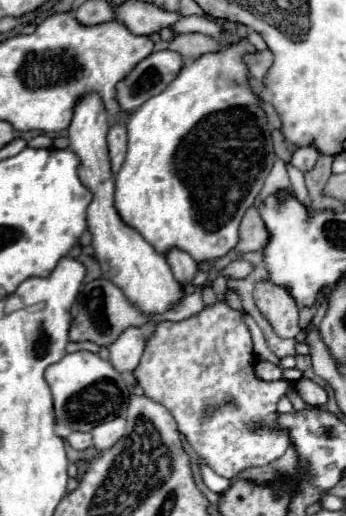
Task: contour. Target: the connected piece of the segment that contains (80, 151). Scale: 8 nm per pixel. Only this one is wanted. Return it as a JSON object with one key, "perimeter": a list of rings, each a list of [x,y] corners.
{"perimeter":[[[96,91],[82,95],[74,105],[74,117],[68,127],[68,137],[70,149],[80,157],[80,179],[94,193],[94,199],[88,205],[88,231],[92,233],[92,247],[96,251],[102,275],[116,283],[134,307],[148,315],[162,313],[168,311],[184,293],[180,291],[180,285],[174,279],[164,255],[156,253],[154,247],[144,241],[144,237],[136,229],[128,227],[114,207],[114,175],[110,169],[106,145],[108,129],[110,115],[100,95]]]}

